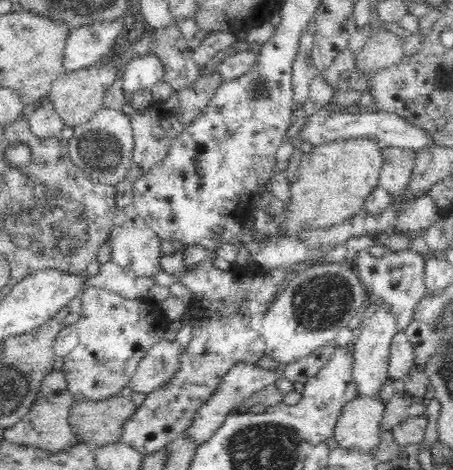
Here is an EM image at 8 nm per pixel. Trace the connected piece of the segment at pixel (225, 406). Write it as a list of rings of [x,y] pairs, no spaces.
[[[239,363],[233,367],[224,380],[219,384],[219,387],[198,407],[188,426],[184,429],[183,434],[189,439],[189,443],[193,443],[195,447],[201,447],[203,443],[207,443],[217,429],[225,421],[228,415],[231,415],[239,410],[243,410],[245,399],[249,399],[258,389],[265,387],[267,384],[273,384],[275,378],[279,374],[283,374],[283,368],[279,367],[275,371],[265,370],[259,366],[247,365]]]

